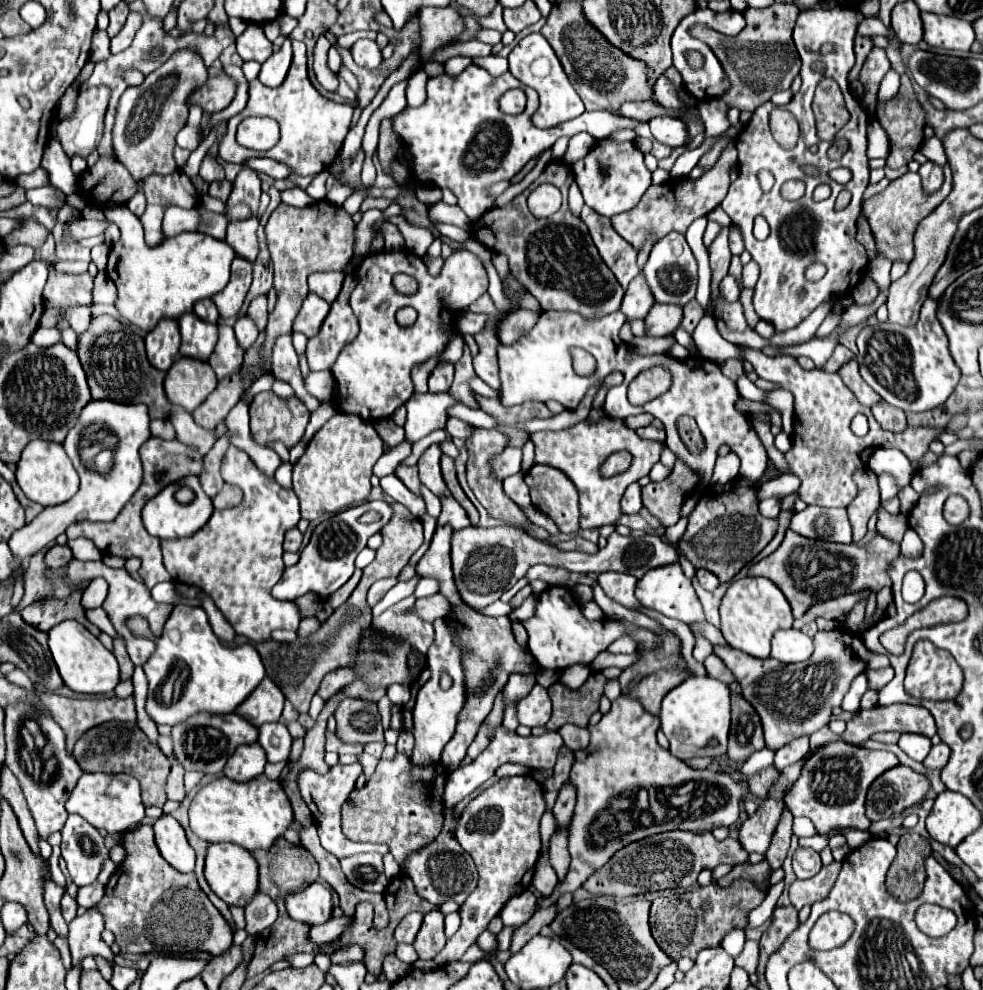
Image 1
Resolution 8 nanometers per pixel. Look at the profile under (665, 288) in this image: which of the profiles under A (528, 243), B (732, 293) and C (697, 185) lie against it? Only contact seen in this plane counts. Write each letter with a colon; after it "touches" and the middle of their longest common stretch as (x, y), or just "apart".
A: touches (649, 287)
B: apart
C: touches (670, 232)

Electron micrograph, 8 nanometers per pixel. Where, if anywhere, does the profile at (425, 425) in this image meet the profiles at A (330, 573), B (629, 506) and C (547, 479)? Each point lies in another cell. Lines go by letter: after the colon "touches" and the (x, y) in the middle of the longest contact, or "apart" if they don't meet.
A: apart
B: apart
C: apart

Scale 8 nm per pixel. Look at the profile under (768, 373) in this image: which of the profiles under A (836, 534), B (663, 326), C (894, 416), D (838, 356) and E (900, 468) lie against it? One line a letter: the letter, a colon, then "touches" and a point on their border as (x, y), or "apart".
A: touches (826, 506)
B: apart
C: touches (882, 426)
D: touches (829, 372)
E: touches (887, 448)

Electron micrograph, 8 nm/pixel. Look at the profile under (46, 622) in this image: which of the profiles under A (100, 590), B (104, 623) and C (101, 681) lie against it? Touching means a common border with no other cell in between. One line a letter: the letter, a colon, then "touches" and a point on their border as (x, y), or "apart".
A: touches (81, 601)
B: touches (92, 622)
C: touches (77, 622)

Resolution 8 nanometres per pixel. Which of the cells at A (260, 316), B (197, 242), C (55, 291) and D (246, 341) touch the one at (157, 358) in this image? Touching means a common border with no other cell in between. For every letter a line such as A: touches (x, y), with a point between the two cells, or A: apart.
A: apart
B: touches (158, 322)
C: apart
D: apart

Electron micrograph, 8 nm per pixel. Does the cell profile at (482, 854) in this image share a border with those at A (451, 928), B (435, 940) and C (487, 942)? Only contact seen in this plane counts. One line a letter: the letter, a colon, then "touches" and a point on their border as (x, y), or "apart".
A: touches (459, 925)
B: touches (440, 950)
C: touches (479, 935)

